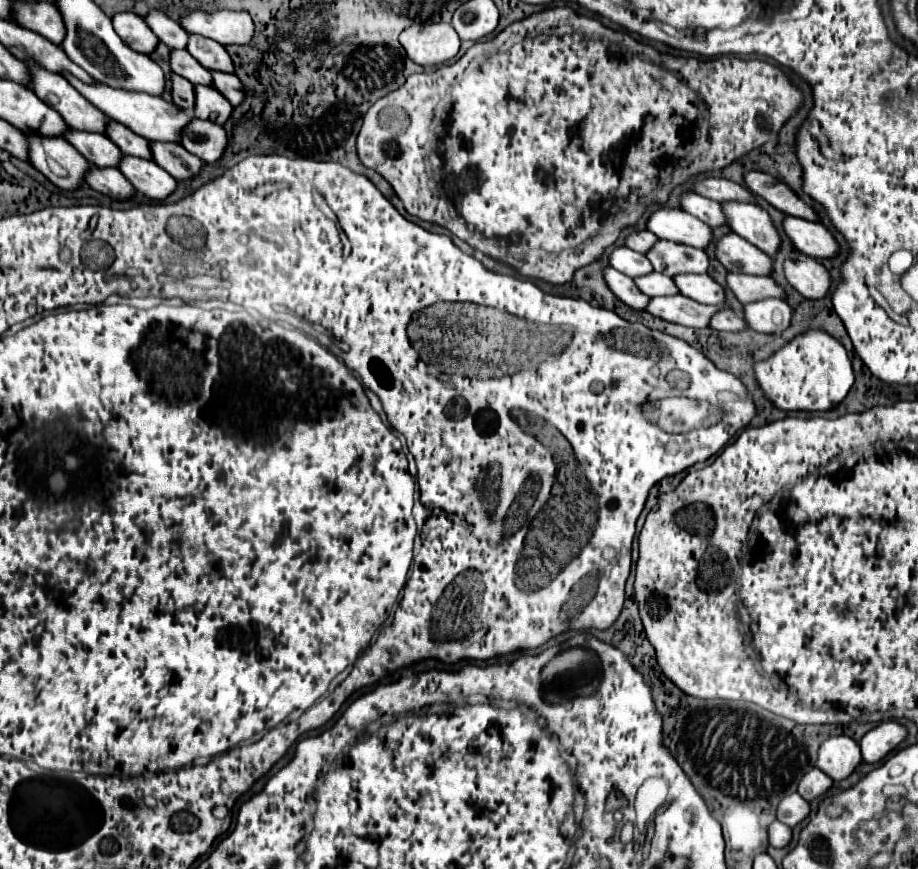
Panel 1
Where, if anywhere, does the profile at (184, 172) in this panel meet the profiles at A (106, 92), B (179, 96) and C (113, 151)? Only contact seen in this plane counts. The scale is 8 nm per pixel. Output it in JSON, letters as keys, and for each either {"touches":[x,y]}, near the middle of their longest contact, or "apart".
{"A":{"touches":[164,140]},"B":"apart","C":"apart"}

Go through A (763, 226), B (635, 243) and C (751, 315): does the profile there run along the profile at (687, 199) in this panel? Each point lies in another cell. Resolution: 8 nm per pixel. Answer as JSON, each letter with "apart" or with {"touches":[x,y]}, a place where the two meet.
{"A":{"touches":[722,212]},"B":"apart","C":"apart"}

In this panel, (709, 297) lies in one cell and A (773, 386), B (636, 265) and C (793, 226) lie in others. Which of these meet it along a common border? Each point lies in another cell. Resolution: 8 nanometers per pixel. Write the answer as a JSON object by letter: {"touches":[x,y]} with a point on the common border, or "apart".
{"A":"apart","B":"apart","C":"apart"}

